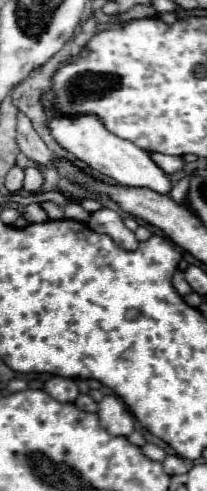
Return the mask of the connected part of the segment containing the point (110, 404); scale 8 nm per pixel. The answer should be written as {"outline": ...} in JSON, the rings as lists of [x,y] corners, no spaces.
{"outline":[[[114,394],[100,400],[98,418],[100,424],[114,436],[128,436],[134,430],[134,416],[126,408],[126,404]]]}

